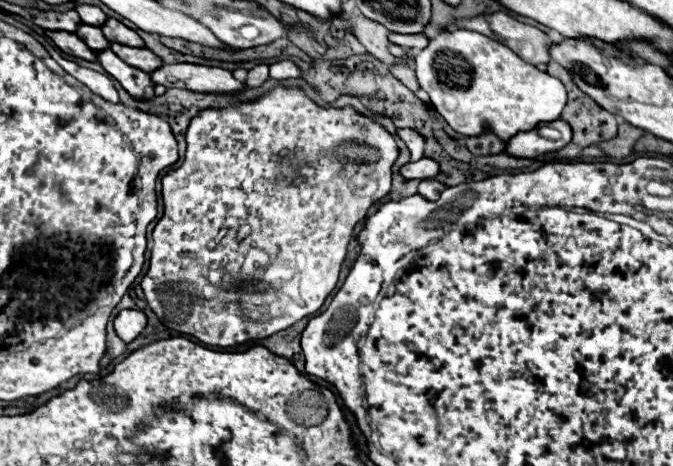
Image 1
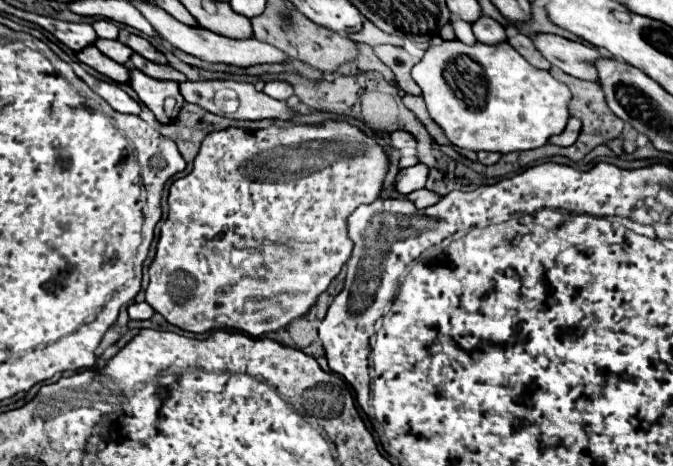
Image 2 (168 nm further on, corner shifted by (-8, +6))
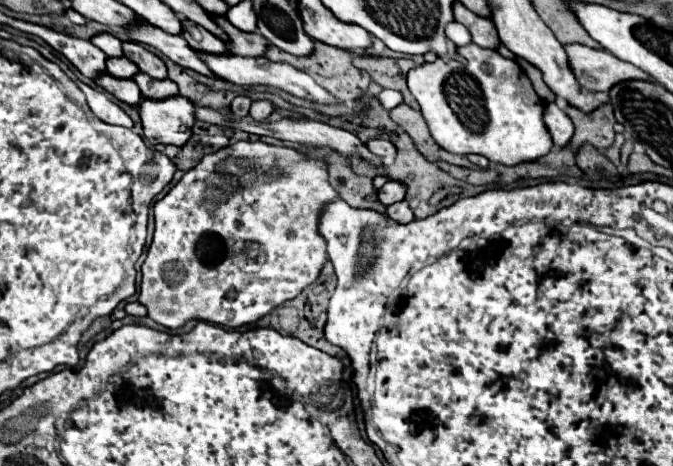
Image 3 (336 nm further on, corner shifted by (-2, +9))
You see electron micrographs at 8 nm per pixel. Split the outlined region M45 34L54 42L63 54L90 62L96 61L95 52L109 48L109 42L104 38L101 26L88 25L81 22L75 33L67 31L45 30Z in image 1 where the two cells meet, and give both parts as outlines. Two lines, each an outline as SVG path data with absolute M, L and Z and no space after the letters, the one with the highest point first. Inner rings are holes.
M81 22L75 32L79 39L82 39L85 46L94 52L109 48L109 42L104 38L101 26L88 25Z
M51 29L45 30L45 34L63 54L71 58L79 57L79 59L86 59L90 62L96 61L95 52L89 50L75 33L69 34L67 31L53 31Z

